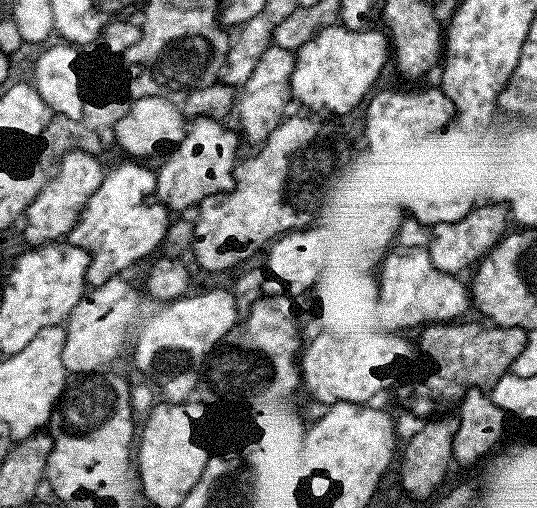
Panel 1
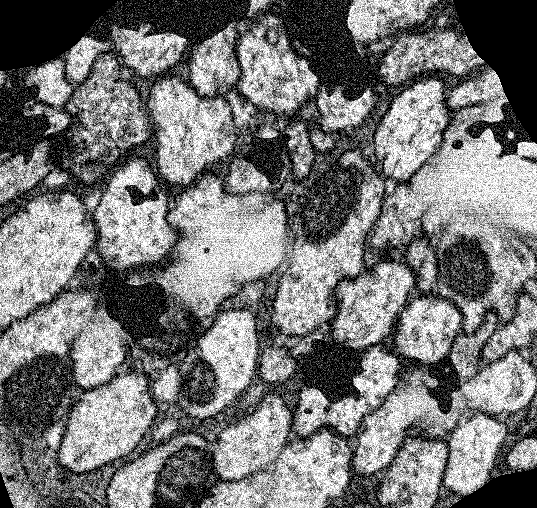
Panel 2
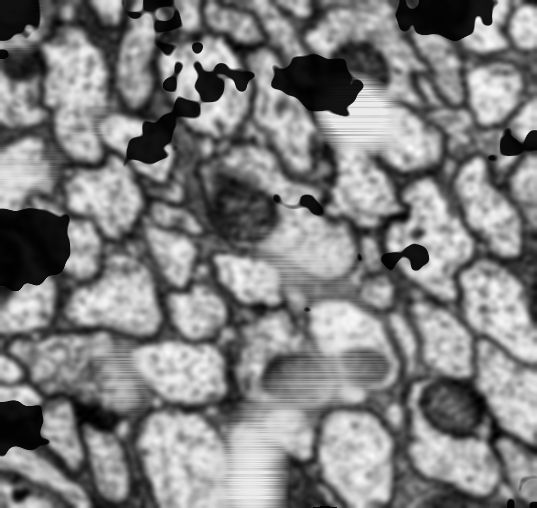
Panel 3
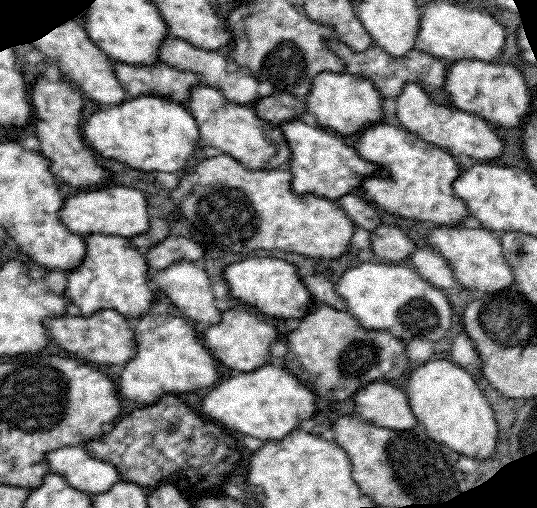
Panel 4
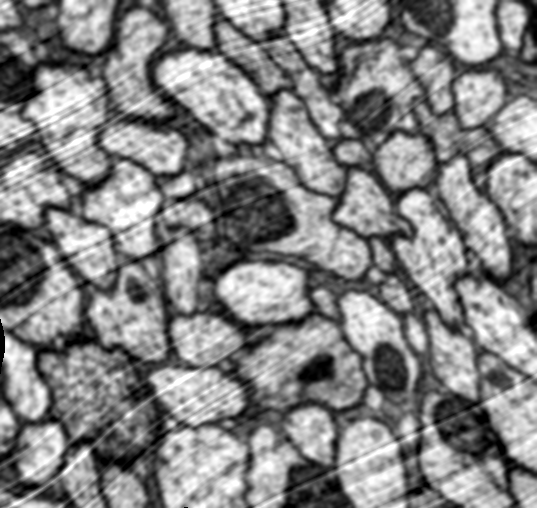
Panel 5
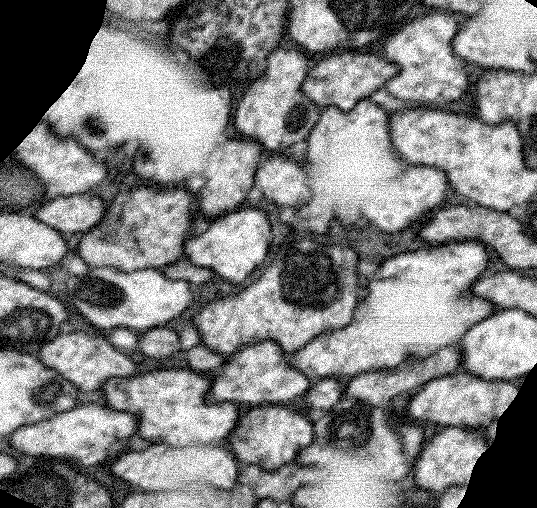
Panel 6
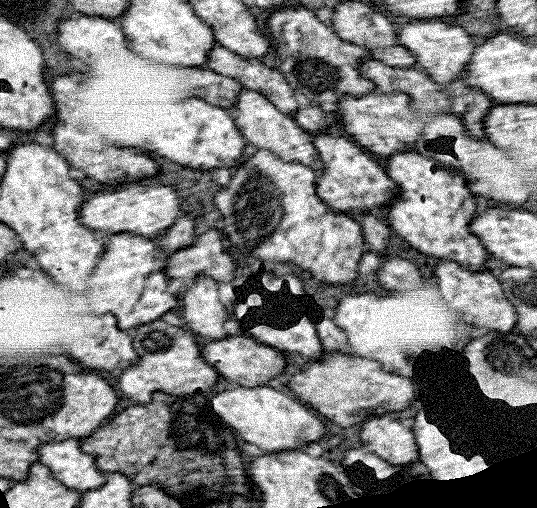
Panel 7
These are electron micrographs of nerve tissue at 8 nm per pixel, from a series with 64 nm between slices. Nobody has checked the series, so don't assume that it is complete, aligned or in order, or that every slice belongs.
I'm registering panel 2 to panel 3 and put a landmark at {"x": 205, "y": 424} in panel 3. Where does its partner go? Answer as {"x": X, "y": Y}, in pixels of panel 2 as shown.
{"x": 69, "y": 269}

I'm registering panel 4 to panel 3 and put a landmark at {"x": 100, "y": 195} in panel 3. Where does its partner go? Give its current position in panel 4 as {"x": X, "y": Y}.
{"x": 96, "y": 279}

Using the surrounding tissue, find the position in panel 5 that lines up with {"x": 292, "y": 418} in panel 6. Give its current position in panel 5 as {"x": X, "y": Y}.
{"x": 386, "y": 167}

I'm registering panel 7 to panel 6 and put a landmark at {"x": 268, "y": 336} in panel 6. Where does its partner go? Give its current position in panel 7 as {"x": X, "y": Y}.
{"x": 311, "y": 195}

